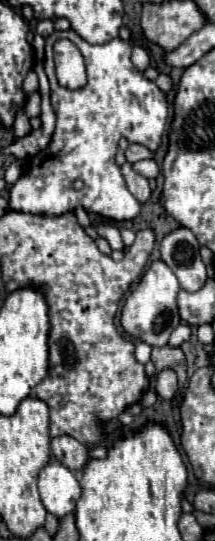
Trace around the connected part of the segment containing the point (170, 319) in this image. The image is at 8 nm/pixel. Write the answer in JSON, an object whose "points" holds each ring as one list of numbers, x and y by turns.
{"points":[[154,260,150,268,144,272,136,288,132,290,130,298,124,302,122,308,122,326,136,338,144,340,150,346,166,346,172,330,180,324,180,314,178,314,178,304,176,296,180,292,178,278,174,272,166,266,164,260]]}

